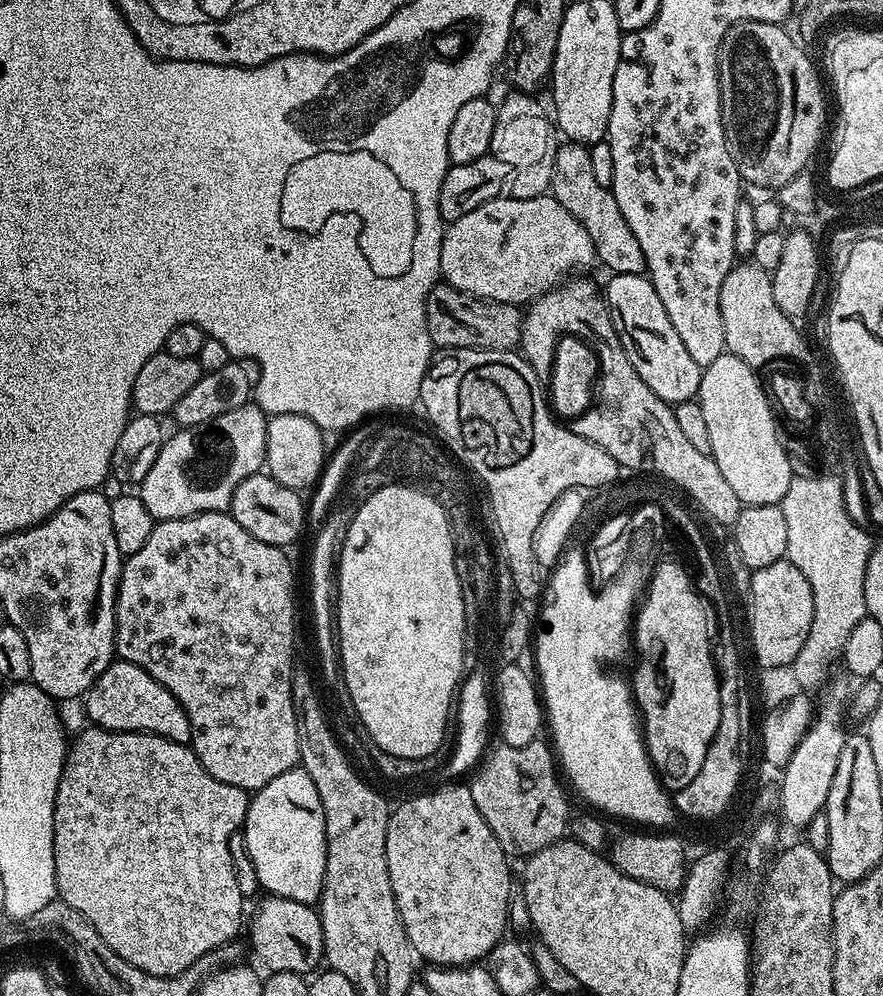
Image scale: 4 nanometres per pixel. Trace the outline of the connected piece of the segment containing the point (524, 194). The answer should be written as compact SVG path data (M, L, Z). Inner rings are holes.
M519 90L509 91L504 105L496 109L496 125L492 135L491 155L497 156L512 171L510 195L514 200L525 200L545 195L551 189L555 173L557 129L553 121L544 117L544 108L535 95Z

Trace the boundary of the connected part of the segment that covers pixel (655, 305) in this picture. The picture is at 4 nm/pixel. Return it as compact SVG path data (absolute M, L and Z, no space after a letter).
M644 274L613 275L612 281L606 284L606 299L609 309L614 310L614 320L620 333L620 345L626 350L634 370L670 405L685 404L688 400L696 400L700 391L702 365L690 358L686 346L682 346L682 338L678 338L678 330L674 330L674 322L666 314L666 306L662 306L662 298L658 298L658 290L654 290L651 279Z

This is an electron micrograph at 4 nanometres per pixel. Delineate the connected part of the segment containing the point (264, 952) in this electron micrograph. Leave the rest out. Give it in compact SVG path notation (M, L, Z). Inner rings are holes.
M275 894L264 899L268 900L262 901L260 909L252 916L252 948L256 951L257 958L268 967L269 973L298 972L308 974L308 971L316 963L321 963L324 955L324 927L320 925L319 911L315 907Z

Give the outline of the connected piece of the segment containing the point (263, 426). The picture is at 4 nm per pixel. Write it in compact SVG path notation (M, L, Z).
M249 402L205 424L185 427L177 436L169 435L150 472L138 485L140 501L146 506L153 521L181 520L187 516L201 516L204 512L228 512L238 486L242 486L246 478L257 475L265 467L269 421L259 404Z

